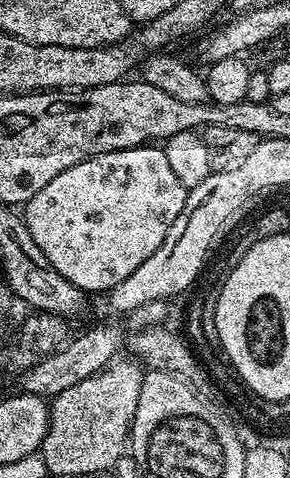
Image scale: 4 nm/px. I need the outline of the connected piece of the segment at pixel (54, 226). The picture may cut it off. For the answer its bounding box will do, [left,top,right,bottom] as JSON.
[21,145,189,295]

